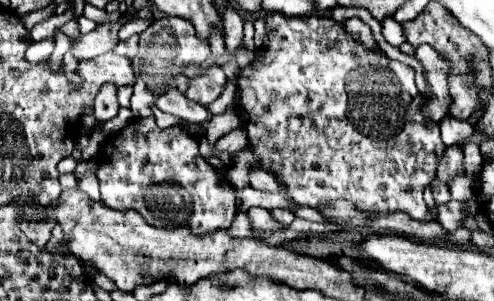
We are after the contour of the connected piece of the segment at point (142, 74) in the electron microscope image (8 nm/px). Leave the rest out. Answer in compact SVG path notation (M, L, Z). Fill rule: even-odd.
M165 16L155 20L139 37L139 54L131 60L133 72L137 76L135 94L131 96L131 112L135 118L151 116L149 104L155 102L153 96L163 94L167 88L175 86L175 78L183 72L183 68L195 64L199 66L209 58L209 44L199 40L194 26L188 20L179 17ZM142 39L148 39L143 42ZM139 92L139 94L137 94Z

